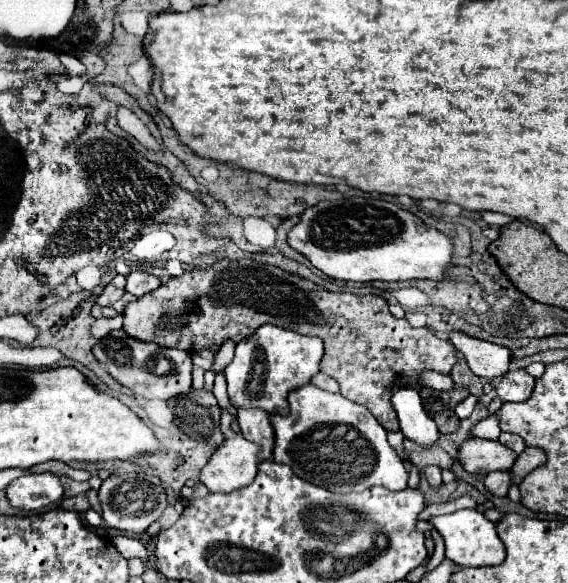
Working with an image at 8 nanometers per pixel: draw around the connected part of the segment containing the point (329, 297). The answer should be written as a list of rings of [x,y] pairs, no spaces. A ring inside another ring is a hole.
[[[245,258],[245,260],[219,260],[219,262],[215,262],[213,266],[207,266],[205,270],[191,270],[191,272],[185,272],[185,274],[177,276],[177,278],[169,278],[169,282],[167,282],[167,284],[161,284],[155,292],[145,294],[143,298],[137,298],[135,302],[129,302],[127,308],[125,308],[125,312],[123,312],[123,318],[125,318],[123,330],[125,330],[129,336],[133,336],[133,338],[137,338],[137,340],[143,340],[143,342],[157,342],[157,344],[167,346],[167,348],[179,348],[179,350],[185,350],[185,352],[189,352],[189,354],[193,354],[193,352],[197,352],[197,350],[201,350],[201,348],[221,346],[223,340],[227,340],[227,338],[233,338],[235,342],[241,342],[245,336],[253,334],[253,332],[255,332],[261,324],[265,324],[265,322],[275,324],[275,326],[281,326],[281,328],[289,328],[289,330],[299,332],[299,334],[319,336],[319,338],[325,342],[325,356],[323,356],[323,360],[321,360],[321,372],[333,376],[333,378],[339,382],[339,386],[341,386],[341,394],[343,394],[345,398],[349,398],[351,402],[357,402],[357,404],[365,406],[365,408],[379,420],[379,424],[381,424],[385,430],[399,428],[399,422],[397,422],[397,416],[395,416],[395,412],[393,412],[393,406],[389,404],[389,396],[391,396],[391,392],[393,392],[395,386],[405,386],[405,384],[417,386],[417,376],[419,376],[423,370],[439,370],[441,374],[449,374],[451,368],[453,368],[453,366],[457,364],[457,360],[459,360],[457,348],[453,348],[453,344],[451,344],[449,340],[439,338],[439,336],[437,336],[433,330],[429,330],[427,326],[423,326],[423,328],[413,328],[405,318],[395,318],[395,316],[389,312],[385,298],[381,298],[381,296],[357,296],[357,294],[345,294],[345,292],[329,292],[329,290],[325,290],[325,288],[313,284],[311,280],[305,280],[305,278],[301,278],[301,276],[289,274],[289,272],[285,272],[285,270],[281,270],[281,268],[275,268],[275,266],[259,264],[259,262],[249,260],[249,258]],[[193,298],[197,300],[199,310],[189,312],[189,310],[185,310],[185,302],[187,302],[187,300],[193,300]]]

